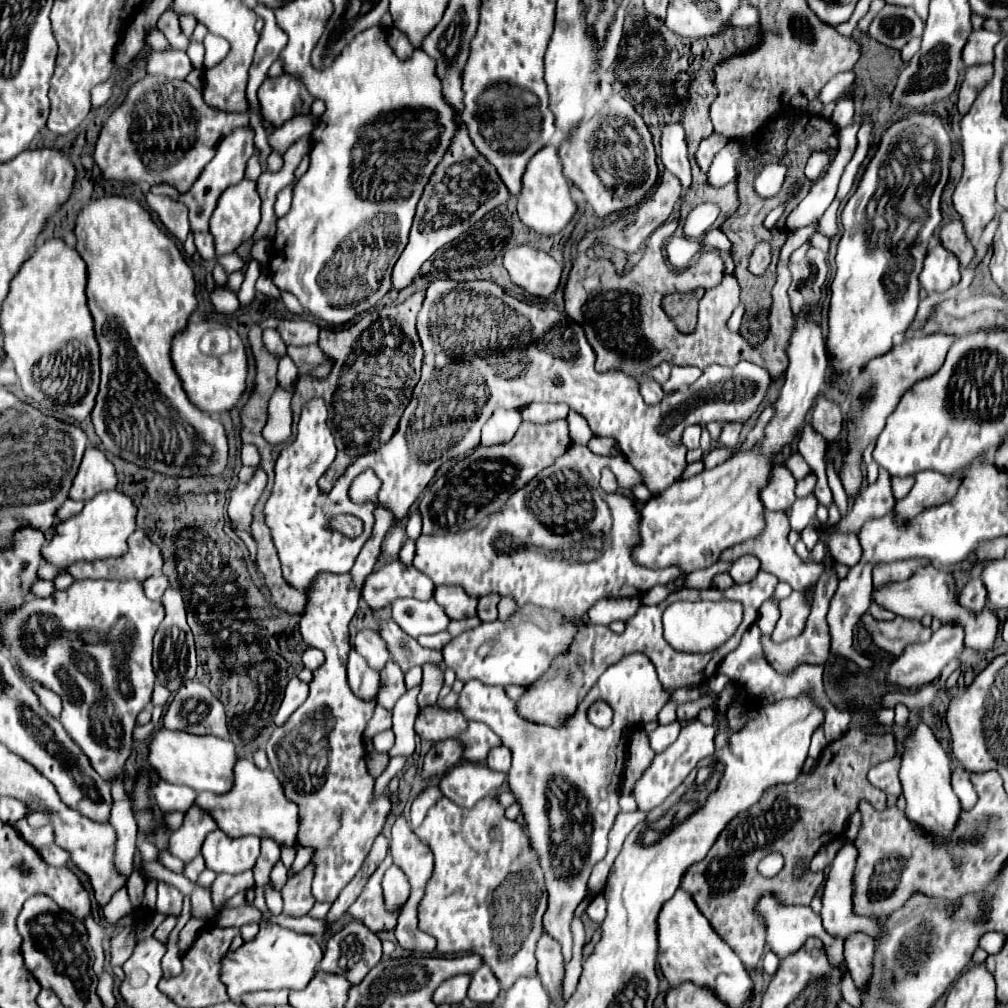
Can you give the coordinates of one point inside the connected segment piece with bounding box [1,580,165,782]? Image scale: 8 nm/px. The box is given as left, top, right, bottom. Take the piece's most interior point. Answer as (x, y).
(45, 635)

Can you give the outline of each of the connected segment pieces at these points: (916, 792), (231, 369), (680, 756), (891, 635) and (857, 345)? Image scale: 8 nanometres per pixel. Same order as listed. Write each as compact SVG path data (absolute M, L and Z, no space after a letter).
M919 722L903 740L901 750L901 766L899 766L899 780L903 786L903 796L907 800L905 814L915 826L929 832L931 836L943 838L957 822L961 812L961 802L951 790L951 760L949 754L943 750L935 734L925 722Z
M207 320L205 324L187 322L187 328L173 336L171 360L187 398L207 414L229 412L241 398L241 392L245 390L245 346L237 332L226 324L211 320Z
M697 719L687 722L683 728L681 728L681 734L679 738L661 754L655 756L655 760L651 762L651 766L645 770L643 778L637 782L633 794L635 794L635 800L637 800L637 806L639 810L653 810L655 806L661 806L661 802L665 802L667 796L671 796L675 792L675 788L687 778L687 774L695 768L695 764L706 758L712 756L715 752L715 728L712 725L704 725Z
M869 612L861 616L865 630L871 634L873 642L887 654L899 656L905 646L913 642L927 642L931 638L931 628L923 626L919 620L897 616L891 622L875 620Z
M911 114L891 126L873 160L869 162L859 188L851 194L843 208L843 236L837 246L837 274L831 282L829 302L829 334L827 348L831 354L829 366L837 374L847 374L851 368L863 370L863 366L893 350L895 340L905 334L911 326L917 304L919 304L919 282L917 276L927 254L927 240L941 224L941 192L949 176L951 142L935 114Z

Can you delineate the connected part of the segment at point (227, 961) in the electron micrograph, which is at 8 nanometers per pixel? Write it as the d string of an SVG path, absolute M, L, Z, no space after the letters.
M267 906L261 910L261 928L259 934L243 942L237 950L229 950L221 962L221 982L227 986L227 994L233 1002L239 1002L243 992L255 990L303 990L315 974L315 966L323 958L323 952L311 934L299 934L289 928L283 928L271 922L273 914Z

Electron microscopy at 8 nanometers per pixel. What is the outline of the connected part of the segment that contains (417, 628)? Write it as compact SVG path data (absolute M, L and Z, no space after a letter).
M403 598L403 600L393 602L393 620L413 638L417 638L421 634L437 634L437 632L445 630L449 624L447 614L443 612L443 608L435 600L421 602L421 600L413 600L413 598Z

